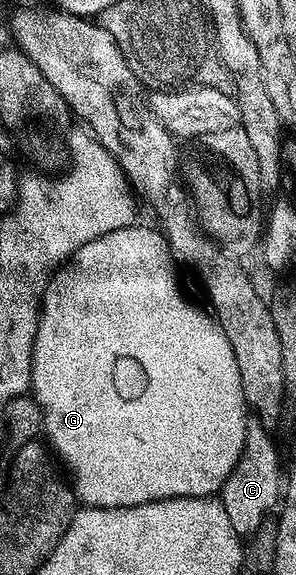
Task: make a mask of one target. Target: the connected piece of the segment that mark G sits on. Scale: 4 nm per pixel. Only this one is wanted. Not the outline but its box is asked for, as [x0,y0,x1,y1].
[29,227,247,508]

